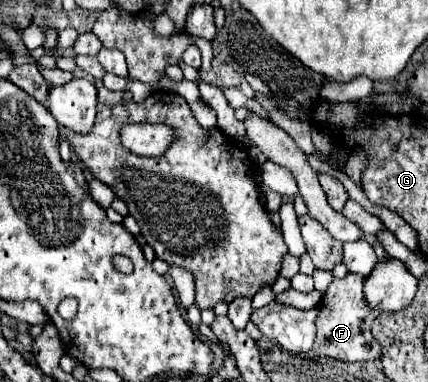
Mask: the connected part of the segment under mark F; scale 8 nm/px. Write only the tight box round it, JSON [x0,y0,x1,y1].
[313,273,381,361]

